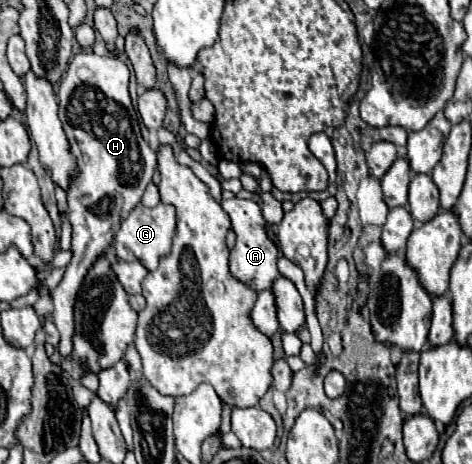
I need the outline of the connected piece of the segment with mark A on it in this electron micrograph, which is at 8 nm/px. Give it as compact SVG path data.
M233 197L229 201L221 201L221 207L231 217L233 231L235 231L235 237L237 237L235 251L231 251L231 261L229 261L231 273L237 279L241 279L243 283L251 285L255 291L269 289L273 285L273 279L281 277L279 271L277 271L279 249L267 235L267 221L261 215L261 207L255 201L241 199L241 197Z

